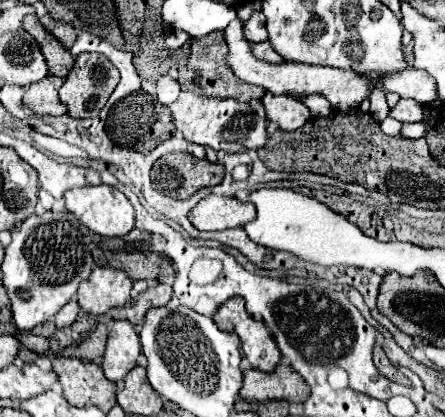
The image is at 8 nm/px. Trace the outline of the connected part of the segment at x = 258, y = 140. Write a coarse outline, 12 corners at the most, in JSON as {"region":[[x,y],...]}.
{"region":[[180,93],[174,125],[198,145],[240,153],[268,141],[248,103]]}

